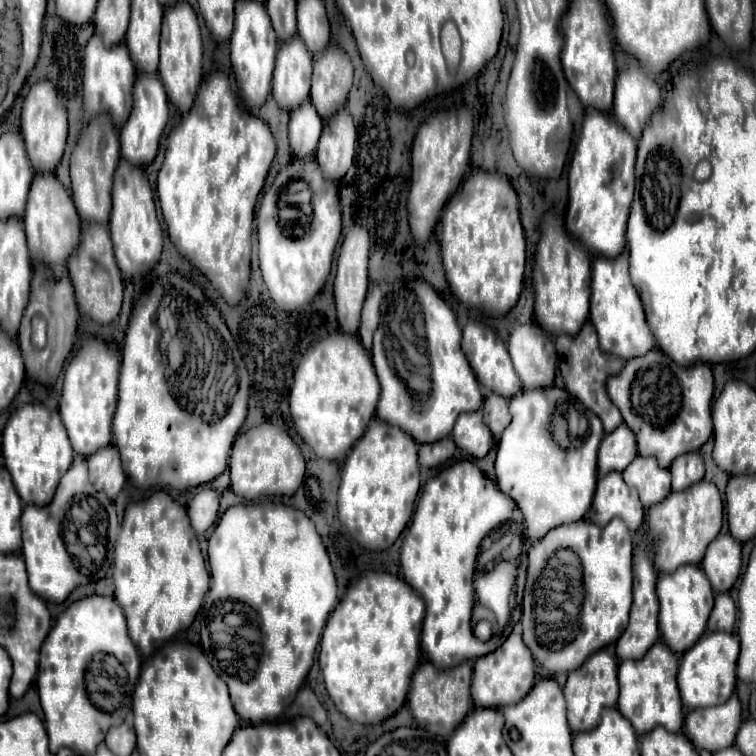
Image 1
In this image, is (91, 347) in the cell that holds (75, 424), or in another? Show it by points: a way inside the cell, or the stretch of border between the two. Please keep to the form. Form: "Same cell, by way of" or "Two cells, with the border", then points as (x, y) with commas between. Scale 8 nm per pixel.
Same cell, by way of (74, 380)

